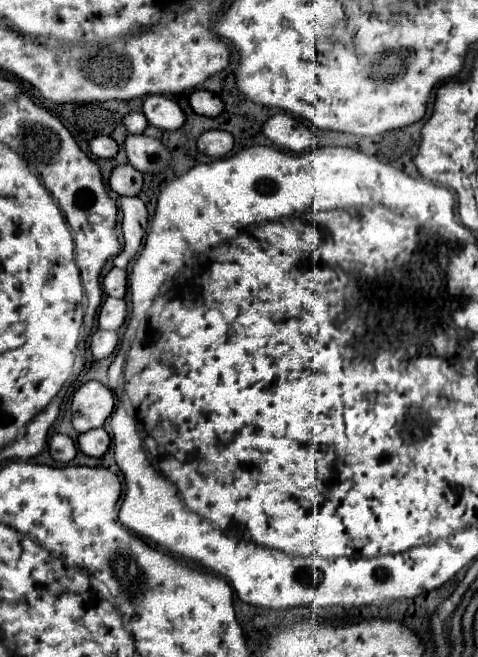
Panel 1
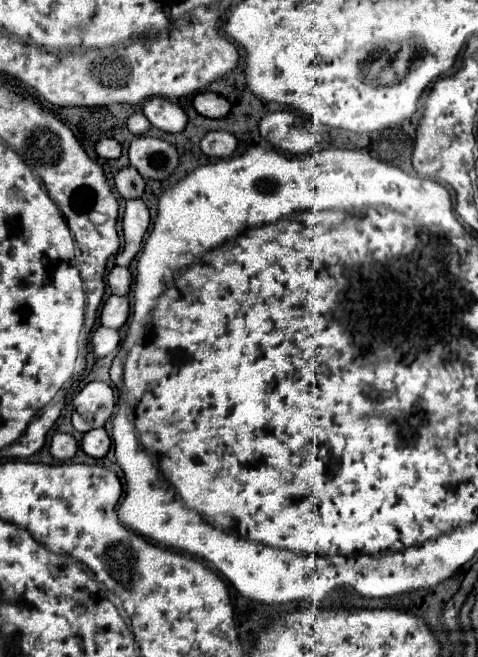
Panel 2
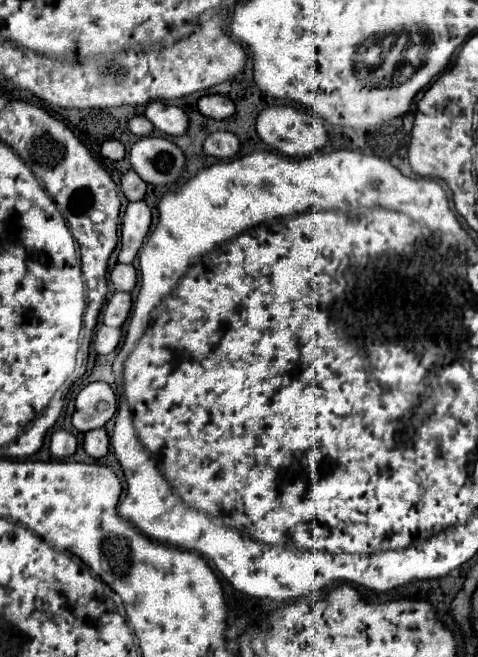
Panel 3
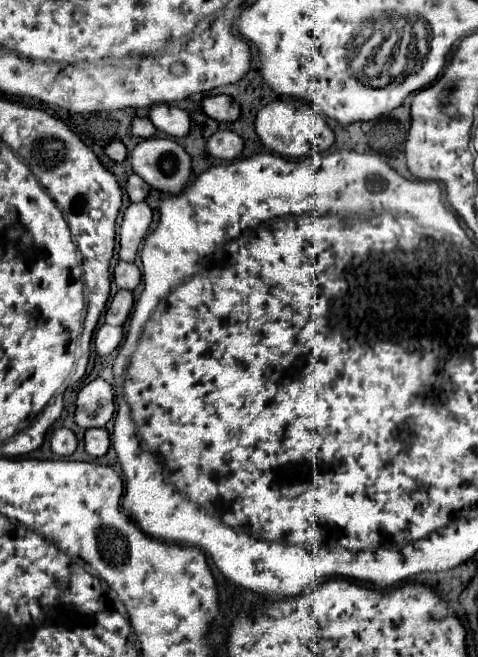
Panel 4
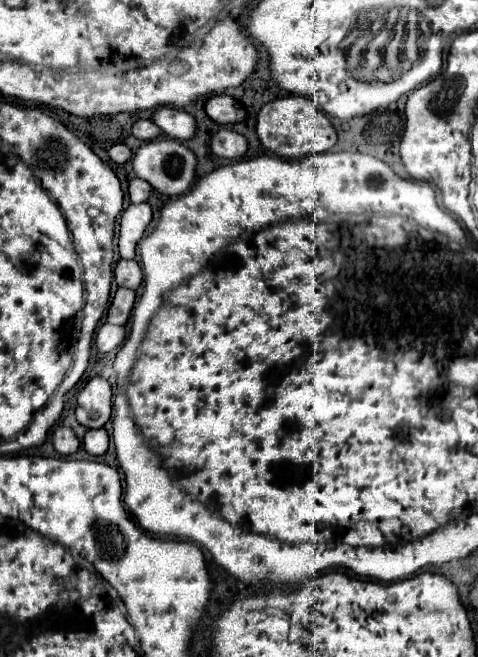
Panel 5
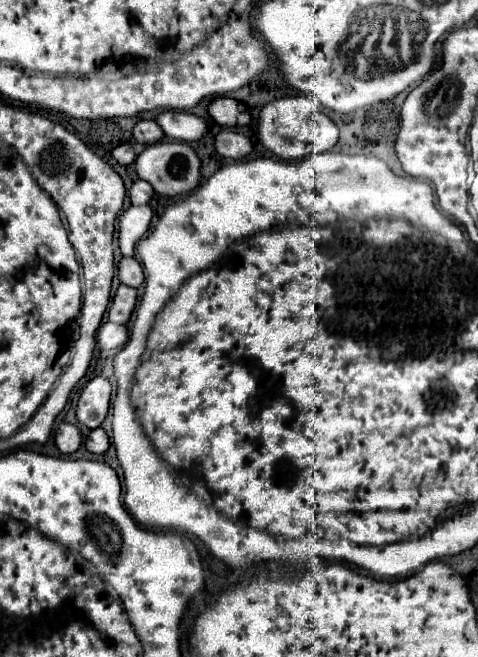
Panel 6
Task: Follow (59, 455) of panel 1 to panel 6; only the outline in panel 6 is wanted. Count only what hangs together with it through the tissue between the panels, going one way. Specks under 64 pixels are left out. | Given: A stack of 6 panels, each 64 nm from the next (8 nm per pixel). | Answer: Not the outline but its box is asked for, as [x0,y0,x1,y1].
[54,422,82,454]

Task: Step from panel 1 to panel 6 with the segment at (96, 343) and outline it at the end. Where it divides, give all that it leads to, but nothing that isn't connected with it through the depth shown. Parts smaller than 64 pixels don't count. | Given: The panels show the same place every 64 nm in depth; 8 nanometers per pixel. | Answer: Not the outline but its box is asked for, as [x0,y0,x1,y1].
[96,322,128,350]

